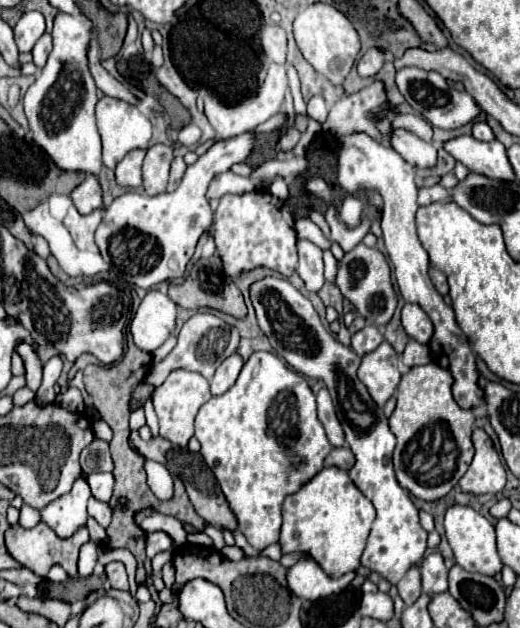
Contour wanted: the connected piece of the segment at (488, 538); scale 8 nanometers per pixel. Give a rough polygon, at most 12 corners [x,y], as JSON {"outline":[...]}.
{"outline":[[451,505],[445,535],[455,561],[483,575],[503,563],[495,527],[469,505]]}

